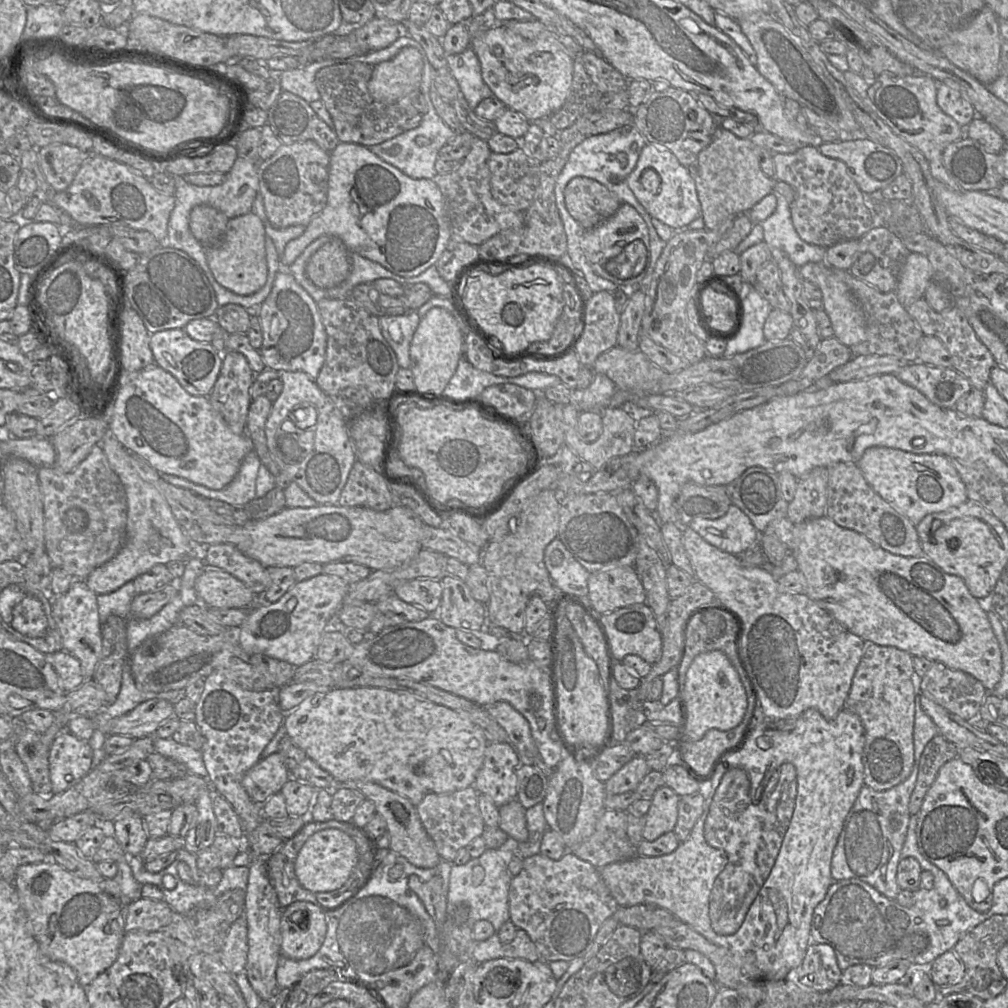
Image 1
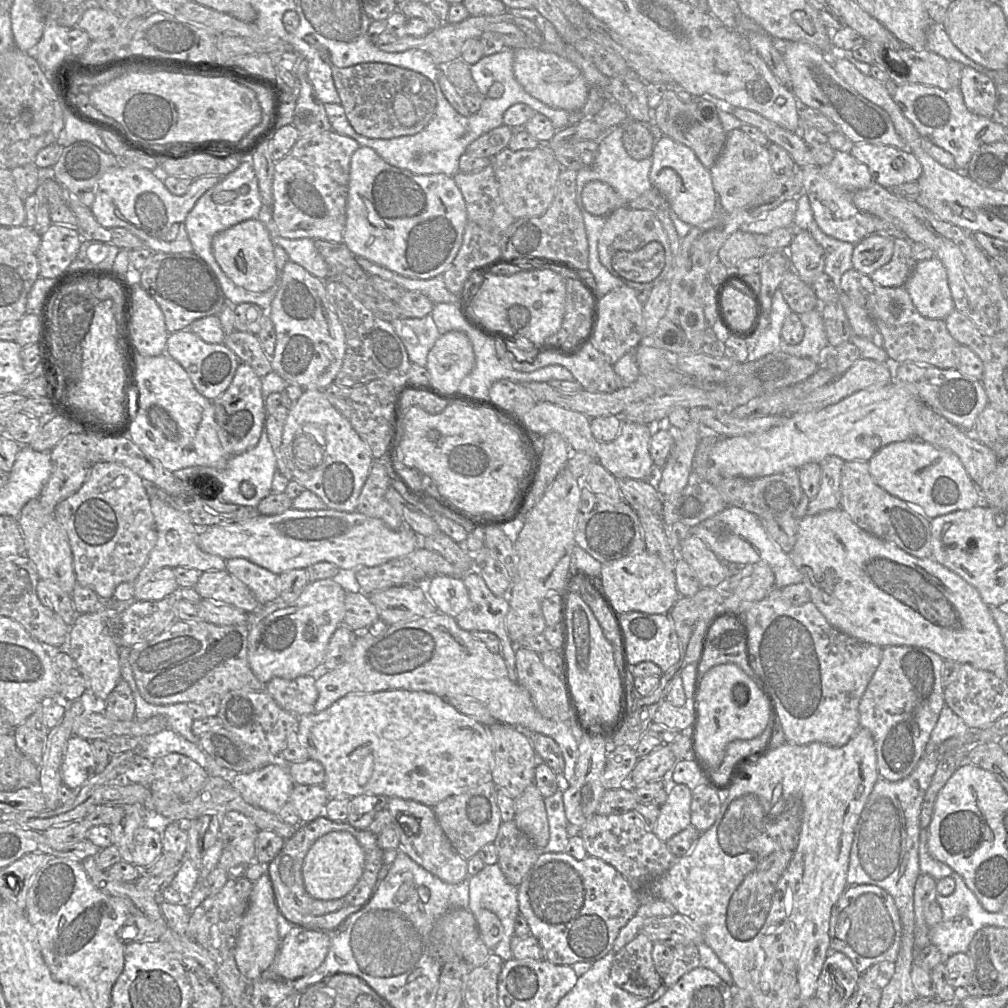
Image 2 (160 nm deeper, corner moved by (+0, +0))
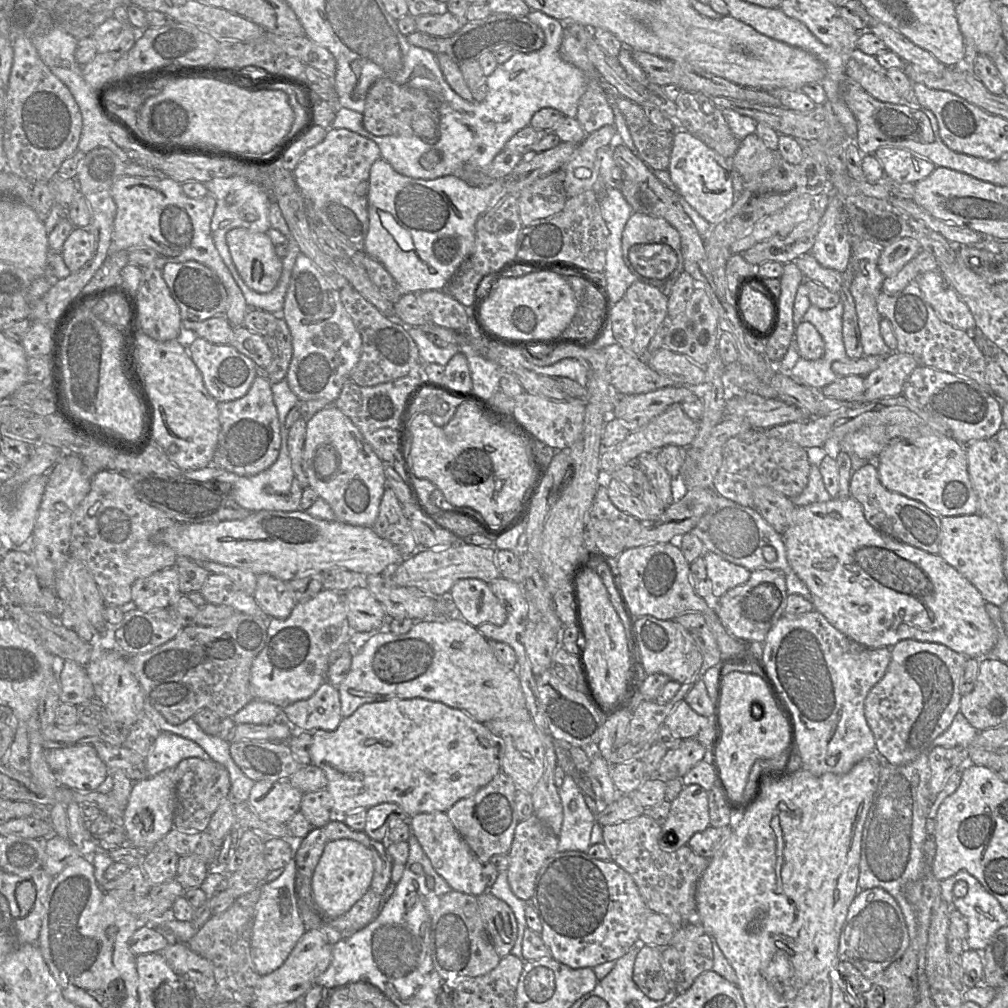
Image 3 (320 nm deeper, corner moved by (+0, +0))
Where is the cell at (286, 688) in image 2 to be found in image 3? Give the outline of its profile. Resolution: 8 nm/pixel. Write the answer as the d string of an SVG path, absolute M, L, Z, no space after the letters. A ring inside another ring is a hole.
M327 681L308 699L280 706L284 719L298 731L333 731L344 718L338 689Z

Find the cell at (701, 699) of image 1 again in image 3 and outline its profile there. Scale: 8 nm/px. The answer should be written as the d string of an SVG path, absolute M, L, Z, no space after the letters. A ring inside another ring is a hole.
M732 671L723 675L716 706L717 714L715 717L719 727L719 737L711 750L713 763L718 768L730 797L737 800L741 806L747 806L752 802L752 797L750 795L744 798L744 791L752 766L759 759L773 758L783 752L789 761L794 746L791 729L780 712L770 686L761 677L752 673Z

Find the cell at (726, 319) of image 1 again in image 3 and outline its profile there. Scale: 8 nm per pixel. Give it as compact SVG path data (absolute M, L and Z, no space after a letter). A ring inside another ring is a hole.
M755 287L744 289L741 309L745 318L761 329L772 328L776 310L773 300Z

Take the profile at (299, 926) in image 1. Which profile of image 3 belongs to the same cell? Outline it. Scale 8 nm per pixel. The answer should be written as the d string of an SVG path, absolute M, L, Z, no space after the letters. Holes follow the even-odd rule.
M306 930L295 944L283 964L273 972L261 976L255 987L255 998L252 1006L269 1007L296 1001L306 994L331 963L332 945L317 931Z

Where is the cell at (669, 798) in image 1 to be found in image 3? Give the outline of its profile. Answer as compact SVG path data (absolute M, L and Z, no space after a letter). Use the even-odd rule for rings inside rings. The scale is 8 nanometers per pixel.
M699 785L684 786L671 802L667 821L662 825L660 845L666 851L686 846L697 832L710 827L708 791Z

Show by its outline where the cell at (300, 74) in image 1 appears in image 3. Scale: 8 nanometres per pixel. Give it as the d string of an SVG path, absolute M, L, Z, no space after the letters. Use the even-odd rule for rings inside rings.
M341 60L336 64L335 75L332 78L333 87L337 93L337 103L341 108L347 108L359 113L365 109L365 97L367 94L367 84L365 75L359 75L355 82L353 74L349 68L349 61Z

